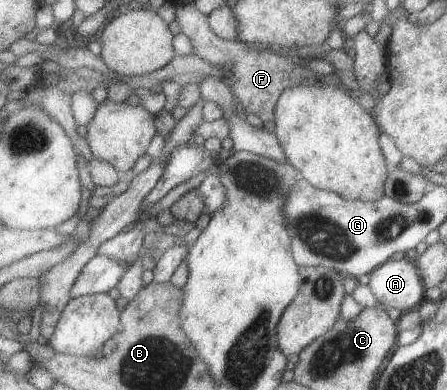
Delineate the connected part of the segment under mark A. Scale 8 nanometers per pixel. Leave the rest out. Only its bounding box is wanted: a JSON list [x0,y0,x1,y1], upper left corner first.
[368,256,426,313]

